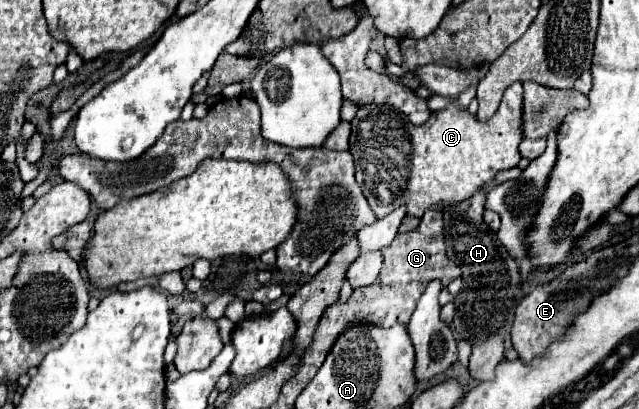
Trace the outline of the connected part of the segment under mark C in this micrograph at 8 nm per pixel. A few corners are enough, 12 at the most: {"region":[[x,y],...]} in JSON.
{"region":[[522,84],[478,122],[362,108],[350,152],[376,218],[460,204],[522,158]]}

